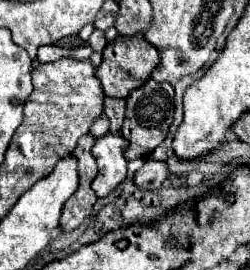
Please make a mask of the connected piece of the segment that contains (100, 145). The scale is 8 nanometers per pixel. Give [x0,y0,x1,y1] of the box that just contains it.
[92,133,128,199]

